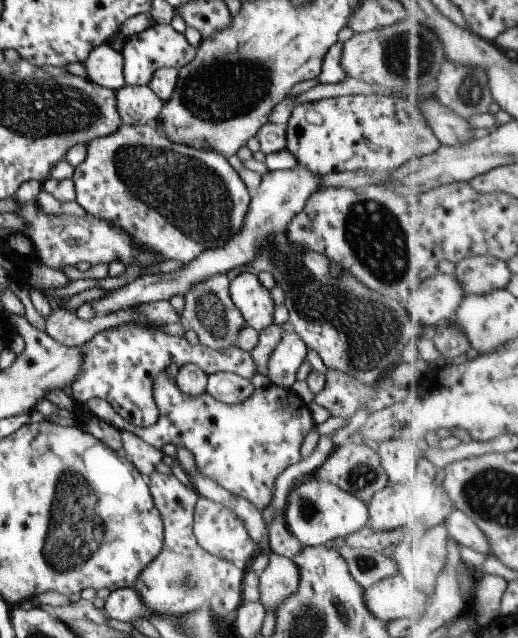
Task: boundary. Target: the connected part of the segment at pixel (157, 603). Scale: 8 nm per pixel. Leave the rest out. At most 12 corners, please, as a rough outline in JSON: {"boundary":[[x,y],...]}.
{"boundary":[[154,470],[162,548],[132,586],[152,621],[241,604],[243,571],[193,533],[197,493]]}

